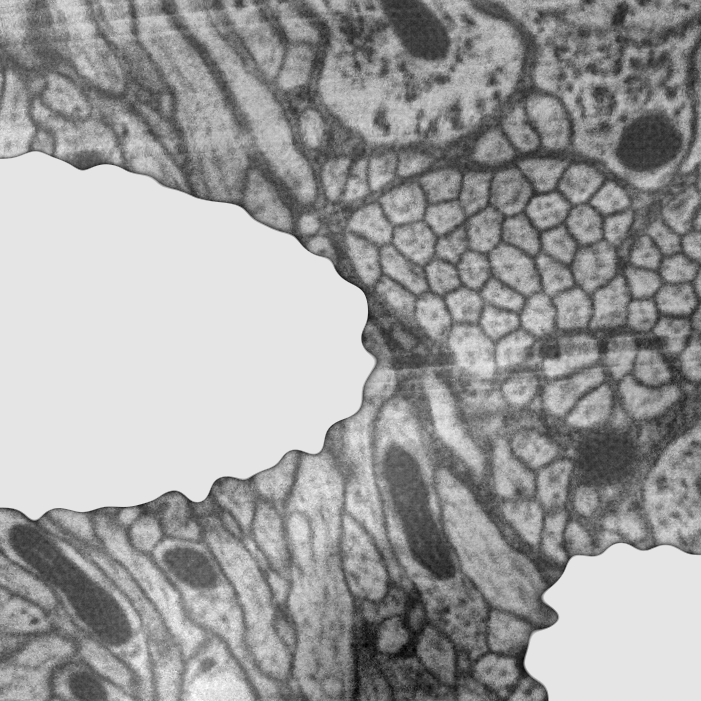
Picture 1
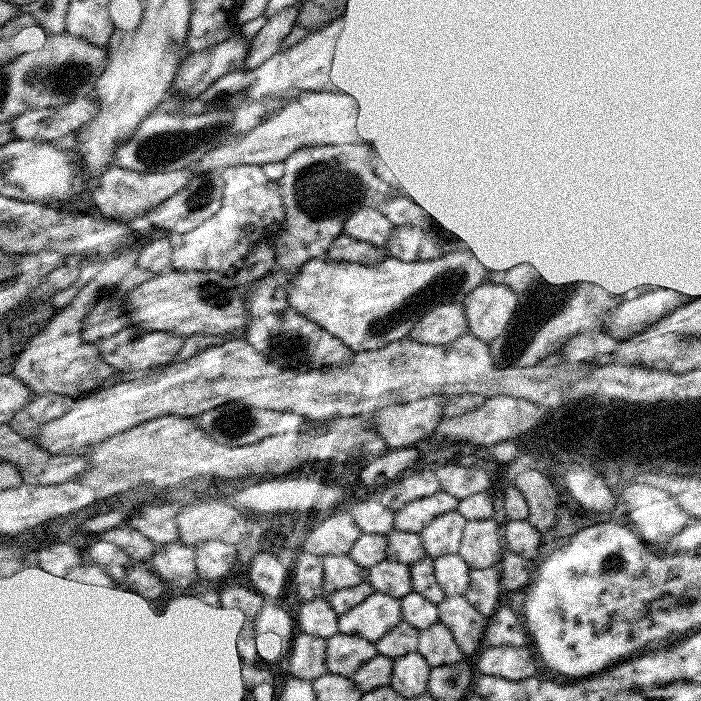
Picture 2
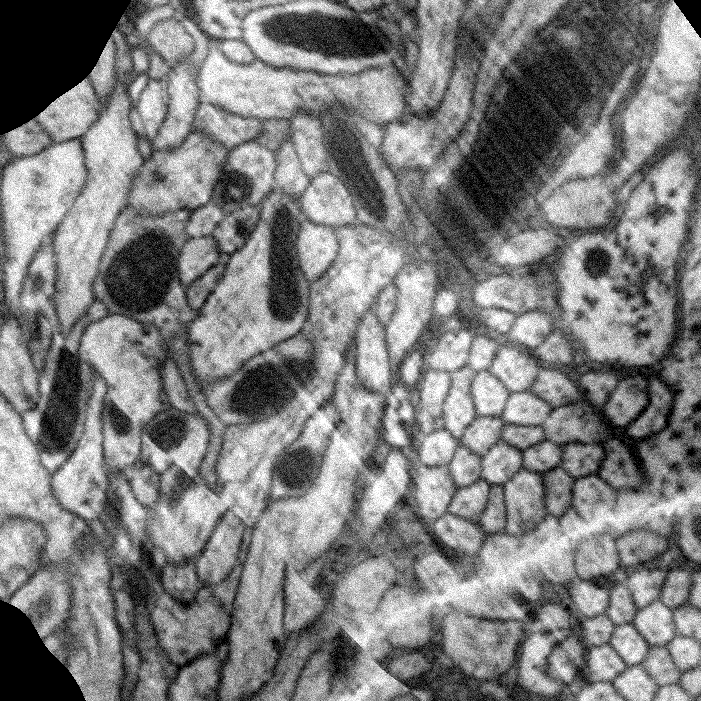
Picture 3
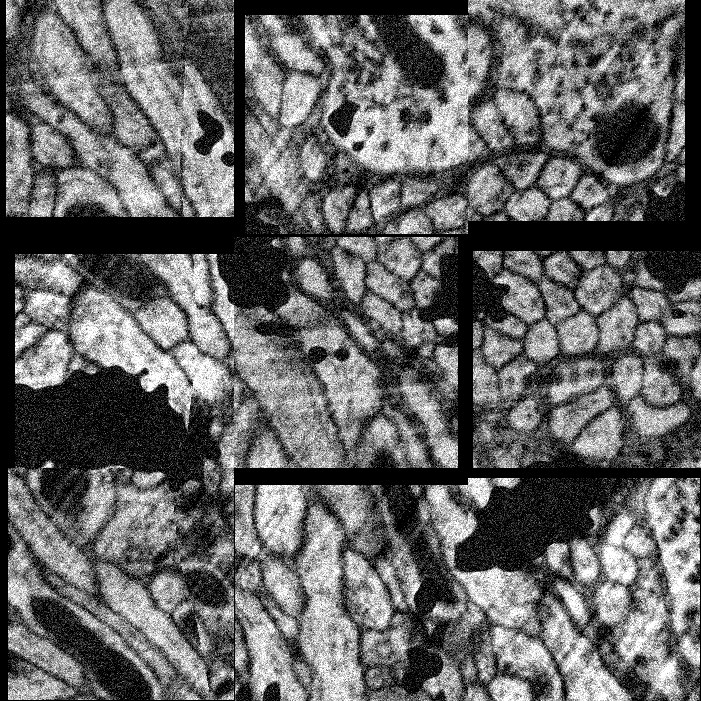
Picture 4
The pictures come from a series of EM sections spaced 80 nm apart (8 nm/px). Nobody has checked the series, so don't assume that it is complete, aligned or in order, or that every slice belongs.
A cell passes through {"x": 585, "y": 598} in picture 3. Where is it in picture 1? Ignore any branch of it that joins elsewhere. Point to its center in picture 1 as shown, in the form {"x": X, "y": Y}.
{"x": 610, "y": 304}

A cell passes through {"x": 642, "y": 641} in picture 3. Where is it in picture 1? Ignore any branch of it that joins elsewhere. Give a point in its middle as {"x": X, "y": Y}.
{"x": 676, "y": 299}

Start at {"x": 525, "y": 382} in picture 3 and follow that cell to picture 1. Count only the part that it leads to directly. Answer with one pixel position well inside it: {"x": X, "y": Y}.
{"x": 406, "y": 204}

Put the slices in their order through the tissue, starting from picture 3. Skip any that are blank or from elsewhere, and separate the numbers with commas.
3, 2, 4, 1

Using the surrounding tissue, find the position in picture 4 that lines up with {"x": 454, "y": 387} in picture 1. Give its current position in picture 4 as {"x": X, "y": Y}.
{"x": 445, "y": 404}

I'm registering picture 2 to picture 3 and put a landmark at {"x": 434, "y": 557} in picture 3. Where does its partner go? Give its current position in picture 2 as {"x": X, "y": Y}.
{"x": 279, "y": 570}

